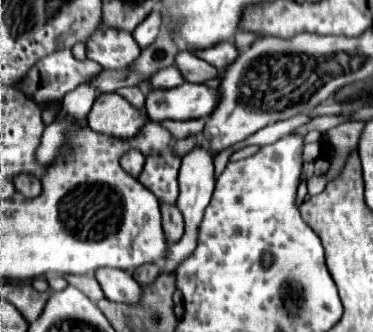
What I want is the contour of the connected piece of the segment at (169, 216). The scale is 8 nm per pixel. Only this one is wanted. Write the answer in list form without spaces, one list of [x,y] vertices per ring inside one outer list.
[[[162,205],[162,229],[168,243],[176,243],[184,233],[184,219],[176,205]]]

